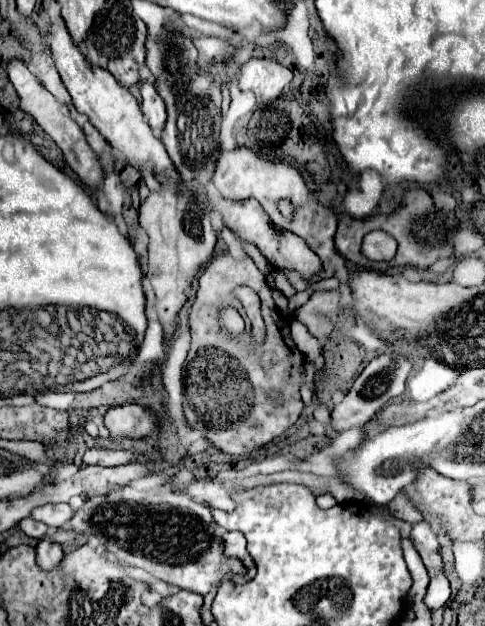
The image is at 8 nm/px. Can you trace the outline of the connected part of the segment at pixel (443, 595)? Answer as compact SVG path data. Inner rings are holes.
M436 576L436 578L430 580L428 594L426 594L424 600L426 600L426 606L430 610L438 610L450 600L450 586L448 586L446 576Z

